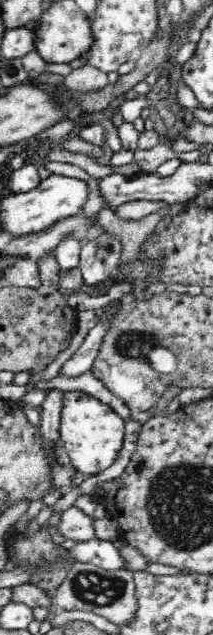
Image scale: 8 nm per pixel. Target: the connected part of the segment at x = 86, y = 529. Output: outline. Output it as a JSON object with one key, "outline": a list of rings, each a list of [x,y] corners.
{"outline":[[[72,505],[62,512],[59,518],[59,525],[54,533],[63,539],[87,542],[95,539],[95,517],[85,514],[79,506]]]}

